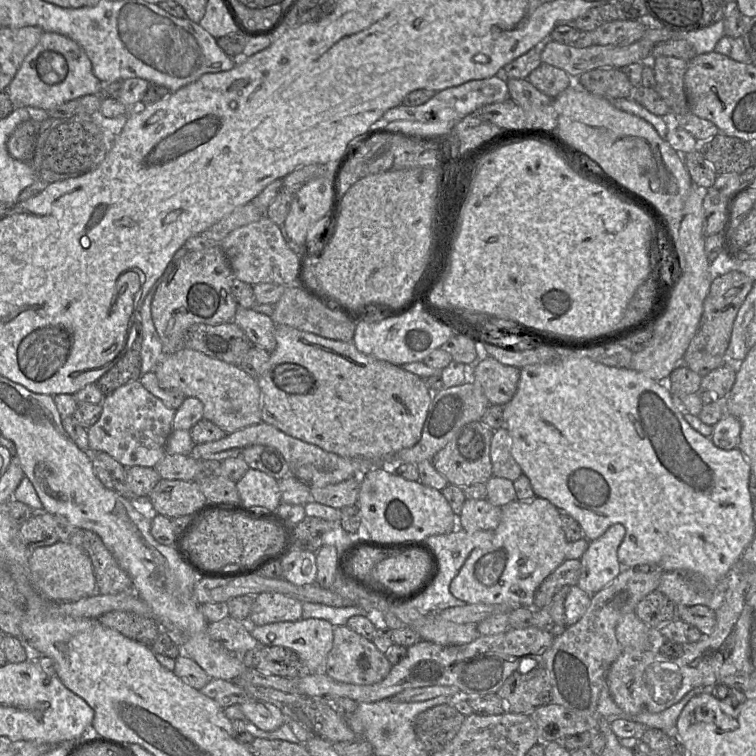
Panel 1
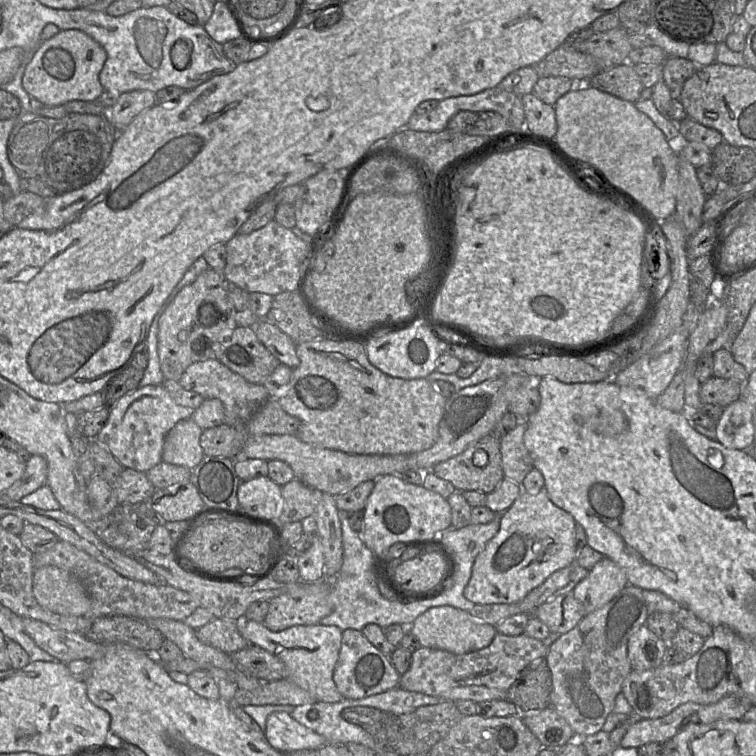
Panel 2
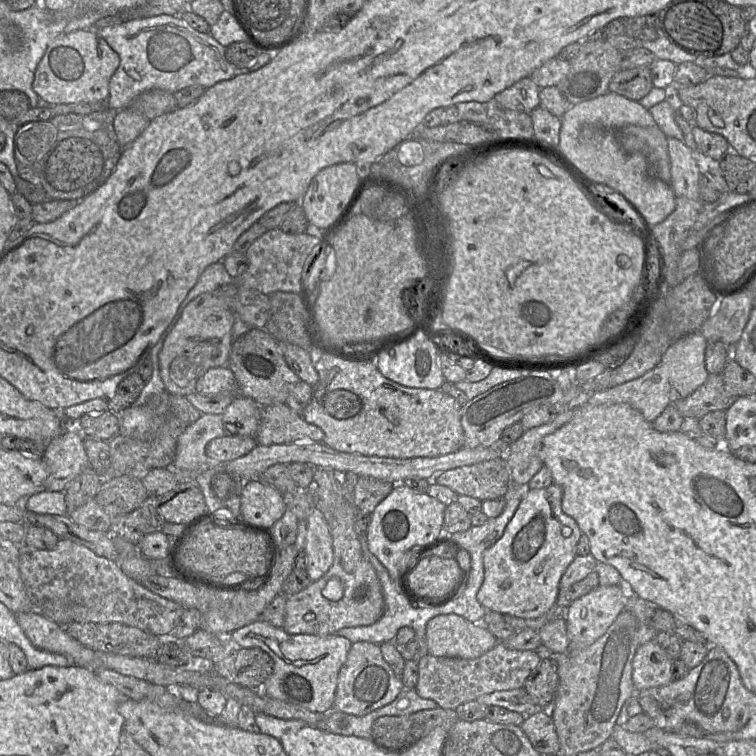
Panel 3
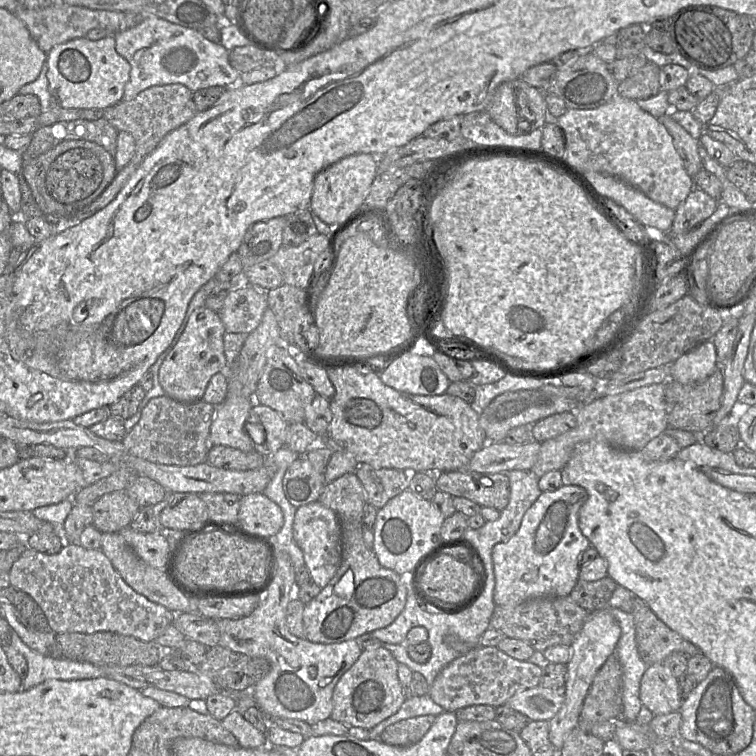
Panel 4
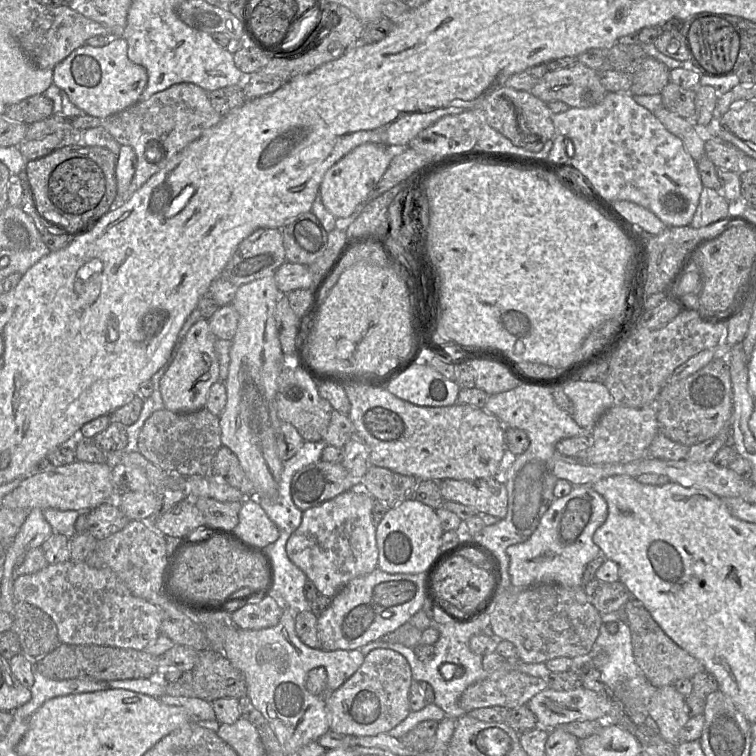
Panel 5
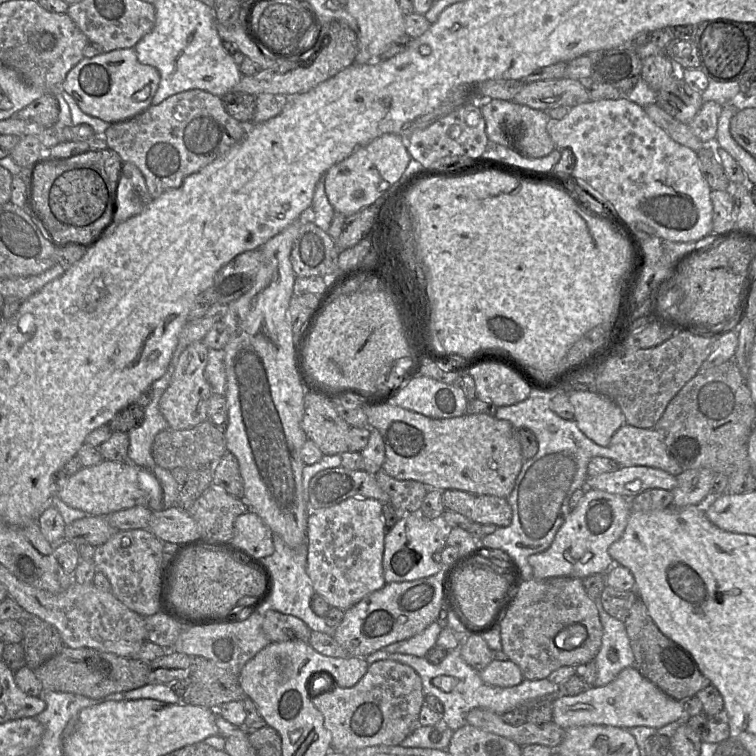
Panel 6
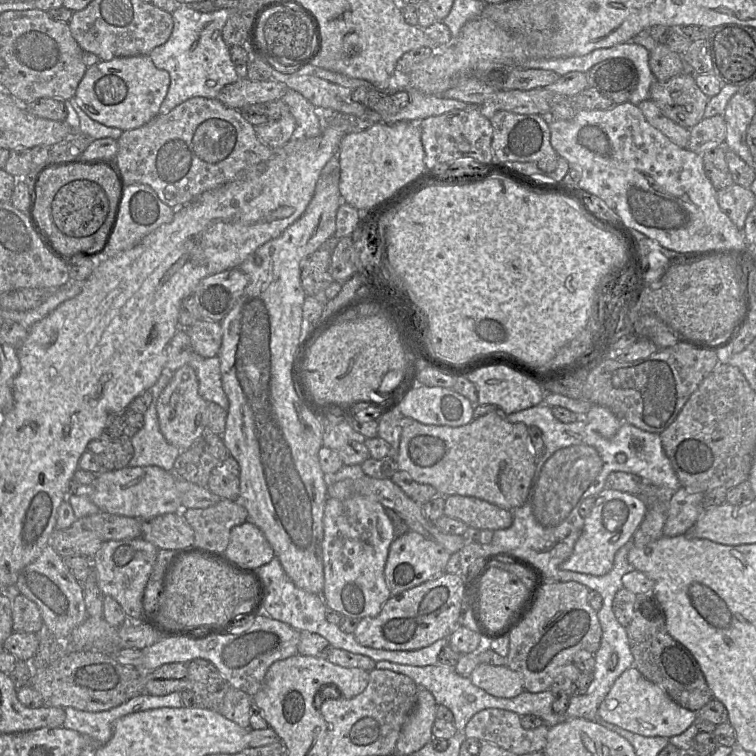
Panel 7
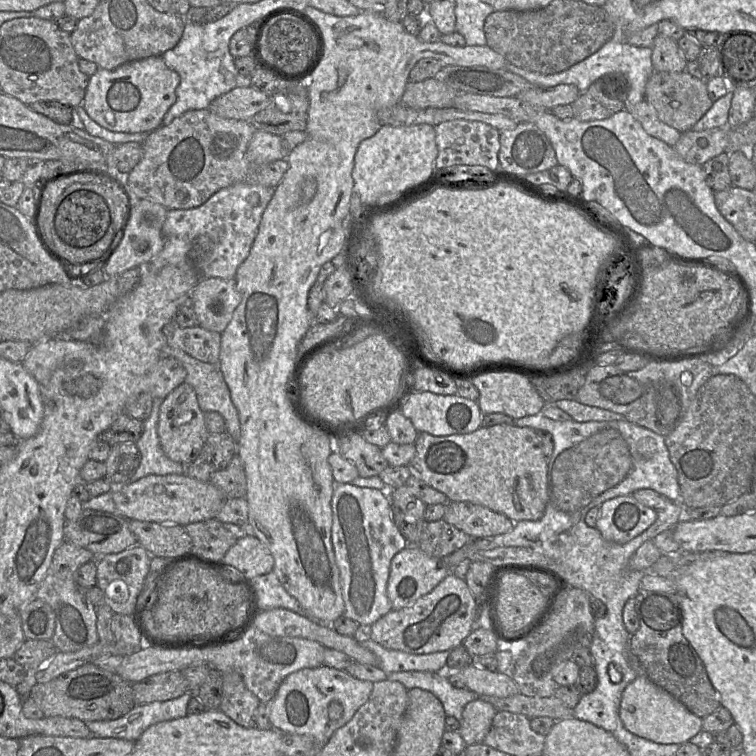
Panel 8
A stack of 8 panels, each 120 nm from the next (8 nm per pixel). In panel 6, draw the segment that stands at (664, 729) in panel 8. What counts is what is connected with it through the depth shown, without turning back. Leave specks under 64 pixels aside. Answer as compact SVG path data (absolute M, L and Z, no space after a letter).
M635 667L625 668L605 686L589 686L575 696L558 695L552 701L552 709L552 722L564 729L585 725L607 725L620 728L646 726L658 730L671 723L687 723L690 718L681 702L661 691Z

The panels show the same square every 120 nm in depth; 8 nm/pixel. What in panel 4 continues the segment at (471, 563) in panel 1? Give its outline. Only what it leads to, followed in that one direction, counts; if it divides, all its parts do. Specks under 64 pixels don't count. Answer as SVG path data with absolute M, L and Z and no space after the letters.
M562 485L555 491L539 495L525 512L518 531L492 550L495 575L494 602L497 606L516 606L532 598L568 596L579 580L580 557L591 545L579 527L579 510L587 499L587 491L577 485Z

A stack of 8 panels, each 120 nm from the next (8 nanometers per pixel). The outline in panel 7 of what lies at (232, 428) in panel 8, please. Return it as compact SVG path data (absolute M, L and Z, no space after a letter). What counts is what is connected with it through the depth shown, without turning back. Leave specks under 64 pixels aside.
M192 353L189 365L194 369L199 381L199 393L207 402L214 402L226 411L228 397L223 389L219 356L205 358Z

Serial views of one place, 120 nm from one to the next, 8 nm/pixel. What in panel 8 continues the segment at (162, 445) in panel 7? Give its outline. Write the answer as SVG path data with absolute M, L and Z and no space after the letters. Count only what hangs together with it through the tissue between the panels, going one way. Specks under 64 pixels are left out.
M160 398L153 399L151 414L143 421L142 434L135 442L140 453L140 464L130 478L130 482L150 474L185 474L186 465L169 459L160 445L158 422L162 401L163 399Z

